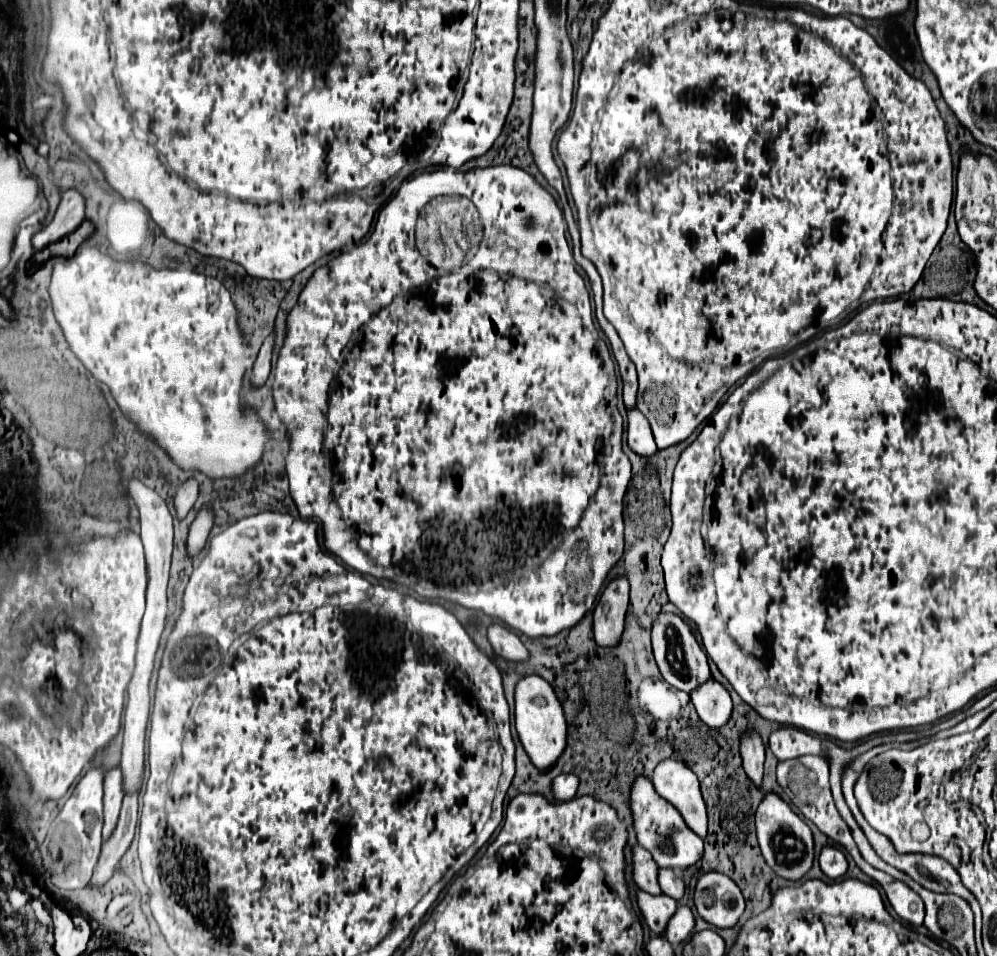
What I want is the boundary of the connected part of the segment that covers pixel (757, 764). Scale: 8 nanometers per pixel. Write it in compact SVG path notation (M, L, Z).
M750 734L742 738L740 744L742 754L742 766L748 774L748 778L756 784L756 788L762 788L762 776L764 776L764 744L758 734Z

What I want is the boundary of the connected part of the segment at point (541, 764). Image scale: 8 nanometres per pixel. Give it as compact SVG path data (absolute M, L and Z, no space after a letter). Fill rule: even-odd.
M524 676L518 686L516 686L516 710L514 710L514 720L516 720L516 730L518 738L530 756L532 764L538 770L548 770L552 768L558 758L566 750L566 732L568 732L568 722L564 708L560 700L554 694L554 688L540 676Z

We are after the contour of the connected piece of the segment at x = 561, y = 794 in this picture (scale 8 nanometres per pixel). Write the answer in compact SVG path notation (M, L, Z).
M560 774L554 778L552 782L552 788L554 788L554 794L558 800L572 800L578 792L578 784L580 784L580 778L576 774Z

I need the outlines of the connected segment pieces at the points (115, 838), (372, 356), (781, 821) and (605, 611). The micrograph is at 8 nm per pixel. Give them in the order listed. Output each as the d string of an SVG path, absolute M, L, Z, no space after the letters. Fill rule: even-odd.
M128 792L122 802L118 824L116 824L112 836L102 844L102 854L100 854L98 866L92 876L94 886L102 886L112 876L114 866L120 862L122 854L128 850L128 846L134 838L136 820L138 820L138 792Z
M510 164L472 168L468 172L456 168L438 168L434 172L424 172L410 180L404 180L394 198L388 200L380 210L370 236L354 248L342 250L336 258L320 266L308 278L296 306L288 312L286 336L276 362L272 396L276 416L278 420L282 420L288 436L286 476L290 482L290 496L300 512L300 518L318 518L322 522L326 550L360 574L400 584L416 592L420 598L448 600L464 608L482 610L486 616L498 618L500 622L526 636L538 638L556 636L562 630L574 628L594 606L608 578L608 572L624 554L622 512L624 494L632 474L630 460L622 450L622 416L618 412L616 364L594 324L590 293L584 286L584 278L576 270L572 250L566 240L564 214L558 208L554 196L522 168ZM456 192L458 196L474 202L470 206L474 208L476 218L482 224L482 242L480 248L470 256L470 262L466 266L462 266L458 272L448 272L432 266L418 252L416 220L420 210L432 198ZM530 218L532 228L526 226ZM590 506L592 520L584 520L584 512L590 510ZM572 530L576 530L574 536L570 536L570 540L562 544L566 532Z
M768 794L756 810L756 832L766 864L780 876L792 882L802 880L814 864L814 838L808 824L790 810L776 794Z
M626 578L612 580L602 592L594 610L594 640L598 646L618 646L624 632L624 618L628 608Z

